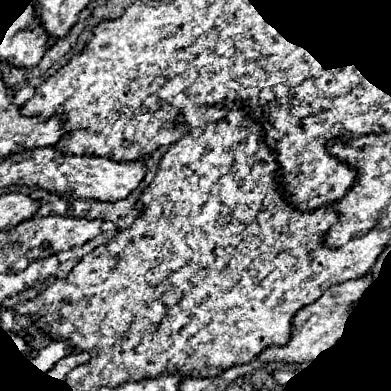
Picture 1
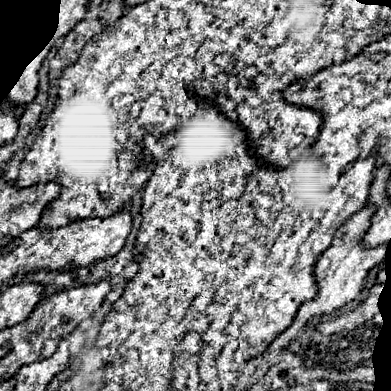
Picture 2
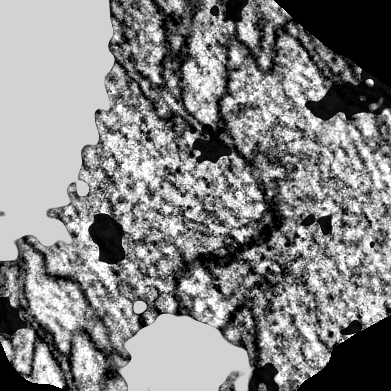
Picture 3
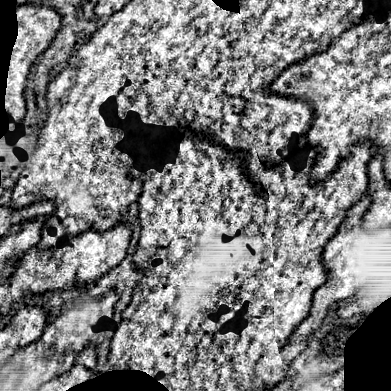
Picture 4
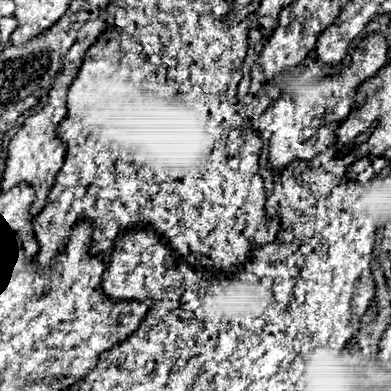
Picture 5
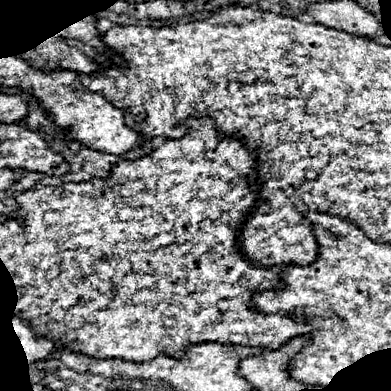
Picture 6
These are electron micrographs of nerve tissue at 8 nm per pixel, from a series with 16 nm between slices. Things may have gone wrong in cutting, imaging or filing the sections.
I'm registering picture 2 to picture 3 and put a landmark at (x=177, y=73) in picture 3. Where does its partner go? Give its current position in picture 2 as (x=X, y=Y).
(x=90, y=269)

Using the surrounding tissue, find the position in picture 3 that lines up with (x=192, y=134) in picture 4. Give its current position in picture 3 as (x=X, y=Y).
(x=266, y=223)

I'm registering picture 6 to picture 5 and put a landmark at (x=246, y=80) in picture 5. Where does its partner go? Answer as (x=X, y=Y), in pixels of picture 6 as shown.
(x=71, y=177)

